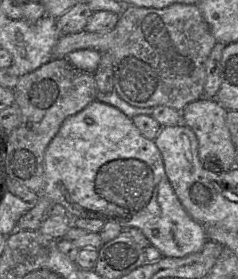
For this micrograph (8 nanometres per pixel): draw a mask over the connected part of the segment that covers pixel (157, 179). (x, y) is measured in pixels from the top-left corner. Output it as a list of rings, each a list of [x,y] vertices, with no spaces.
[[[98,100],[67,117],[50,141],[44,157],[43,189],[31,210],[19,219],[17,230],[38,230],[54,204],[64,206],[72,219],[99,219],[116,222],[124,230],[140,229],[162,257],[183,258],[197,253],[208,240],[203,225],[186,212],[176,196],[154,141],[145,138],[122,111]]]

